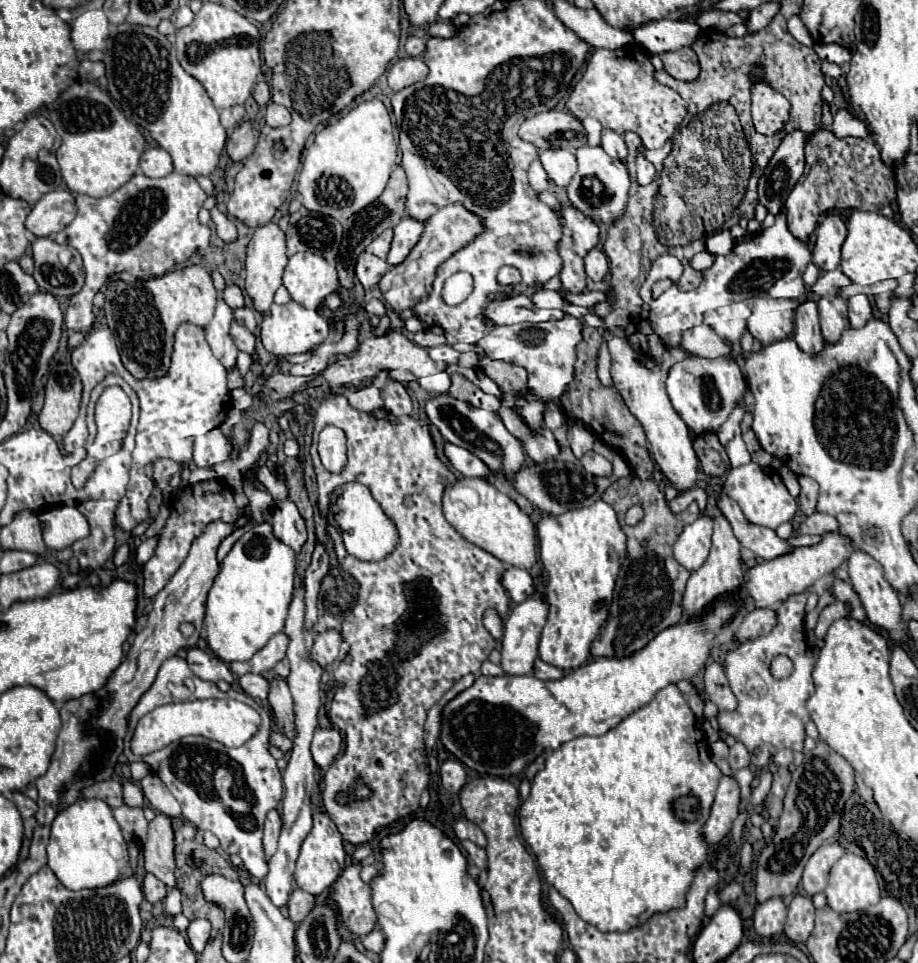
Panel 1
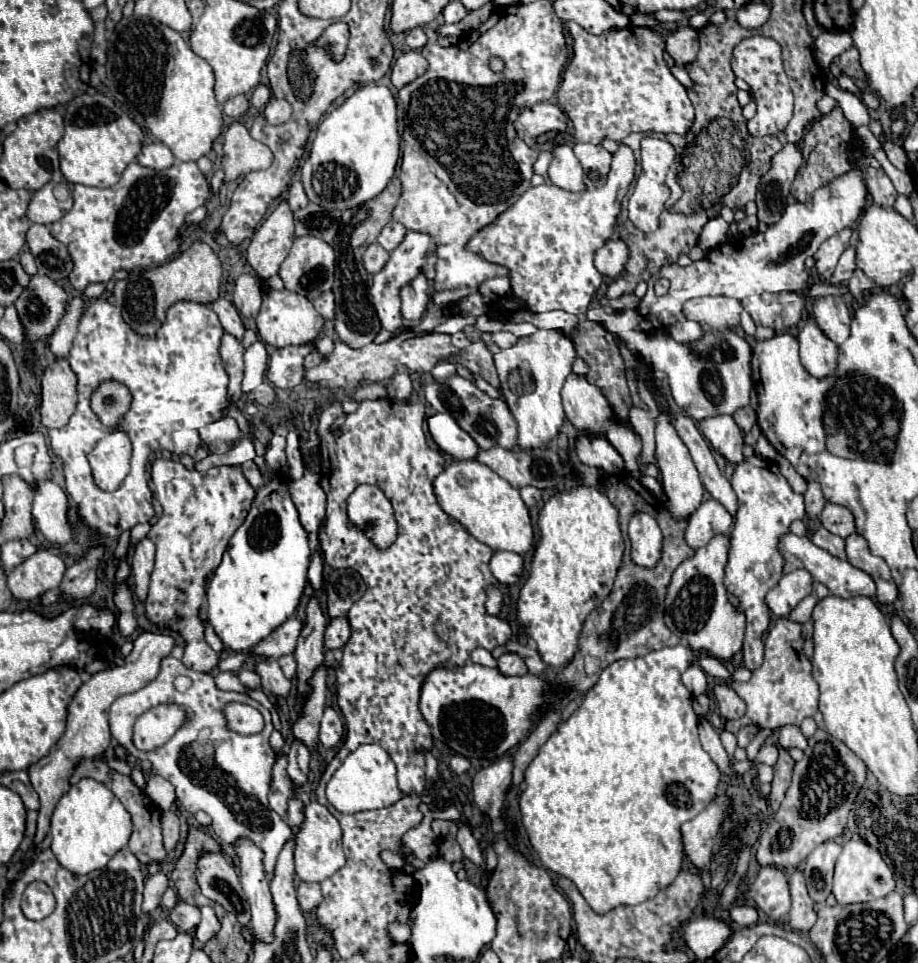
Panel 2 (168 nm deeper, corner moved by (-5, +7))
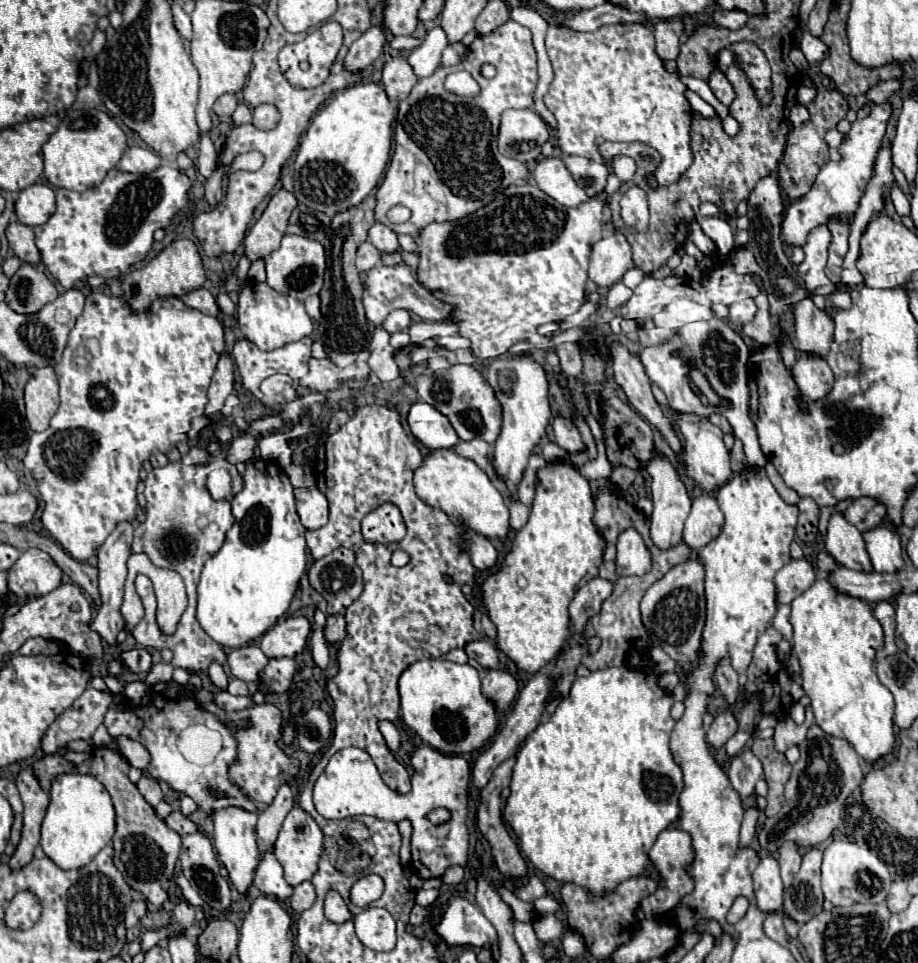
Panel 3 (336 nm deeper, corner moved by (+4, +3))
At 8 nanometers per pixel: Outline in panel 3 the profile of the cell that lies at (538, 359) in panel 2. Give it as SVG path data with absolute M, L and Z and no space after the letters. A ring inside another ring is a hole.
M495 358L487 368L487 380L493 386L497 400L503 406L503 428L495 442L493 452L493 470L503 480L507 498L515 496L517 484L521 482L523 470L533 448L539 444L541 436L545 436L545 428L551 418L549 398L547 398L547 378L543 368L531 358Z

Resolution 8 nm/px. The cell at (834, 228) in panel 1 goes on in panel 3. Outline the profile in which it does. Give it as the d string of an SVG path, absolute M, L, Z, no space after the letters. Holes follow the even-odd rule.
M817 226L809 232L807 242L803 246L805 260L797 266L799 276L805 282L805 288L809 294L821 294L829 296L835 290L839 290L837 284L833 284L825 276L825 264L827 264L827 246L829 246L829 230L827 226Z

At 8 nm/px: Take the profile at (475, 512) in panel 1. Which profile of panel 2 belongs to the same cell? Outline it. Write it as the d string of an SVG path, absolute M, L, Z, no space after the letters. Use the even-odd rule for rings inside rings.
M456 460L448 464L434 480L434 492L442 510L492 550L510 550L516 554L532 550L534 528L520 492L478 460Z

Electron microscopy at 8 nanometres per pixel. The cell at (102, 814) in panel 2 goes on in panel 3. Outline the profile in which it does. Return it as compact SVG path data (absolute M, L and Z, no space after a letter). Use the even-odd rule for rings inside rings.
M69 772L51 780L47 814L41 824L41 848L63 870L89 864L105 848L115 830L115 810L105 786L91 774Z

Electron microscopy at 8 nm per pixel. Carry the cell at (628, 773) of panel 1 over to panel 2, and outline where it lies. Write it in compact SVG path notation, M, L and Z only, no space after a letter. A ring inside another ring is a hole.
M678 644L672 648L662 648L662 650L650 652L642 658L618 660L618 662L610 664L606 670L602 670L598 684L590 690L584 704L558 728L556 734L552 734L546 740L546 744L540 748L538 756L530 762L528 770L526 770L524 780L528 786L520 796L520 812L522 812L522 824L528 832L530 844L548 870L552 870L560 876L566 876L576 884L576 888L580 890L580 894L584 896L584 900L596 914L608 914L610 910L614 910L618 906L636 906L644 900L654 898L660 890L670 886L674 882L674 878L678 876L678 872L682 870L682 862L684 862L684 842L682 842L680 826L684 822L696 818L716 796L718 782L720 782L720 770L700 744L698 716L692 708L692 694L682 684L682 674L692 662L694 662L694 652L688 646Z

